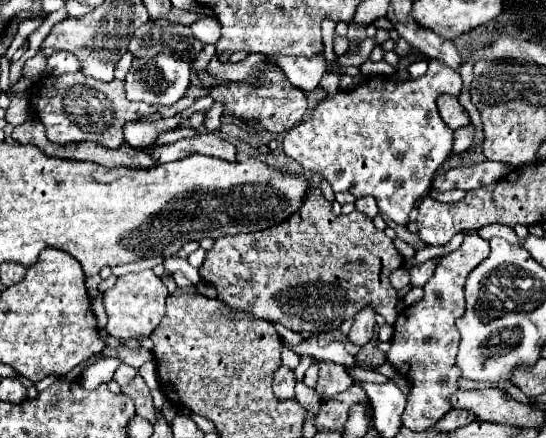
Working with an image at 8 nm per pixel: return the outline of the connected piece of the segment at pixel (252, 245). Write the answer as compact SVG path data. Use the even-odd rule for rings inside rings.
M316 187L312 189L312 193L308 193L304 205L300 207L298 213L294 213L288 221L272 227L272 229L264 229L264 231L256 231L256 233L248 233L248 235L228 235L228 237L220 237L216 239L214 247L206 253L206 259L200 267L200 277L204 283L214 285L218 291L218 299L222 299L226 305L230 305L232 309L244 309L244 311L252 311L256 313L256 317L272 321L272 323L282 323L284 327L292 329L292 331L310 331L310 333L326 333L332 329L338 329L342 321L354 317L362 307L372 305L376 313L380 313L386 323L394 325L398 313L396 313L396 303L398 303L398 295L396 289L390 285L390 273L400 269L404 265L402 255L396 251L394 241L390 237L386 237L384 231L378 231L372 223L372 219L368 219L366 215L362 215L360 211L352 211L350 215L334 215L332 213L332 203L322 195L322 191Z

